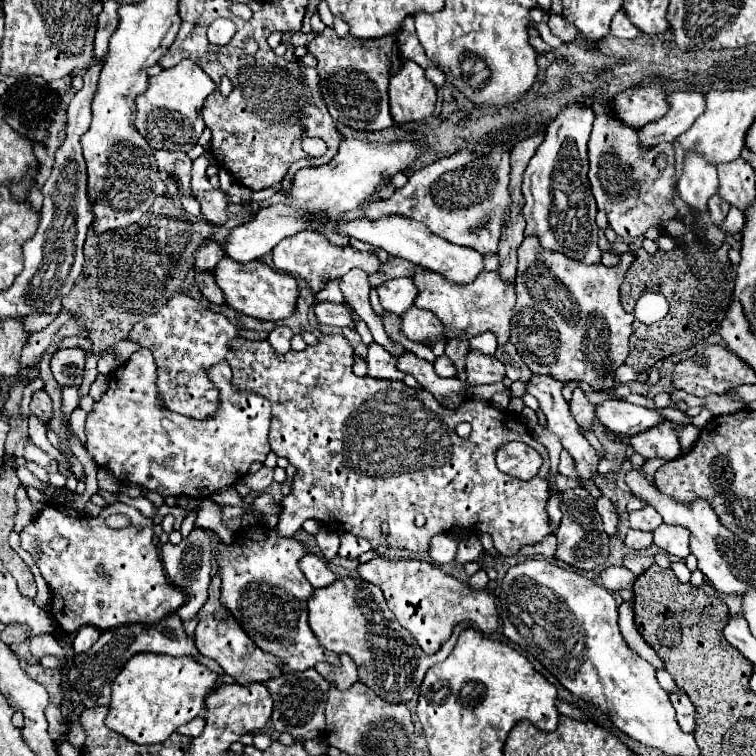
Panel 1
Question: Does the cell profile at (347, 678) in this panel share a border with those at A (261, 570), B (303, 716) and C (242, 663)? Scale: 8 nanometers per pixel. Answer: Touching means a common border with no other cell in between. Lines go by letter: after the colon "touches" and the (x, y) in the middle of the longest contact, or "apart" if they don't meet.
A: touches (330, 663)
B: touches (322, 676)
C: apart

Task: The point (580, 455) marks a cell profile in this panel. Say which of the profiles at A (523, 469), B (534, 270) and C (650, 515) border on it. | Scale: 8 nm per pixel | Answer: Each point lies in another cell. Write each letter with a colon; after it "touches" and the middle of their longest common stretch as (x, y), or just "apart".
A: apart
B: touches (549, 375)
C: apart

